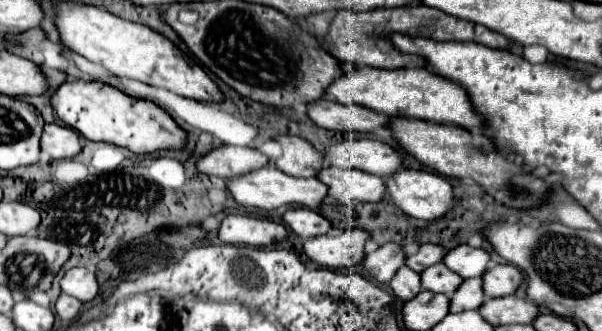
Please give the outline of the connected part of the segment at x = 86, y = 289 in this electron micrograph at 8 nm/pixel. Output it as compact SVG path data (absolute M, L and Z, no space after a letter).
M76 267L70 269L64 279L62 279L62 291L66 295L72 295L76 299L80 299L82 303L92 301L98 295L98 281L96 275L84 267Z

